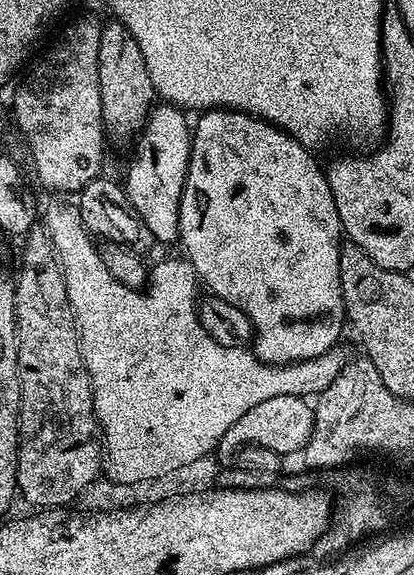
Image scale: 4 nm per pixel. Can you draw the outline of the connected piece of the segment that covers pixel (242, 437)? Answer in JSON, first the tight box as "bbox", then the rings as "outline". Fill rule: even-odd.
{"bbox":[217,396,315,458],"outline":[[[301,396],[267,398],[264,402],[252,406],[252,410],[248,410],[248,414],[244,414],[244,418],[237,420],[228,429],[222,441],[218,444],[217,455],[230,456],[230,458],[237,457],[245,444],[259,444],[279,454],[287,454],[286,452],[301,453],[314,430],[315,415],[315,405],[309,399]]]}

